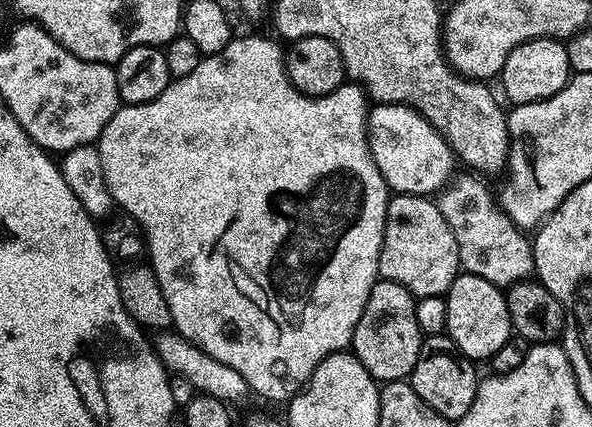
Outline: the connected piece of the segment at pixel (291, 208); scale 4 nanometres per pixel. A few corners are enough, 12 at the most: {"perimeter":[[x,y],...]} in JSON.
{"perimeter":[[234,37],[98,146],[172,327],[291,400],[351,344],[370,103]]}

